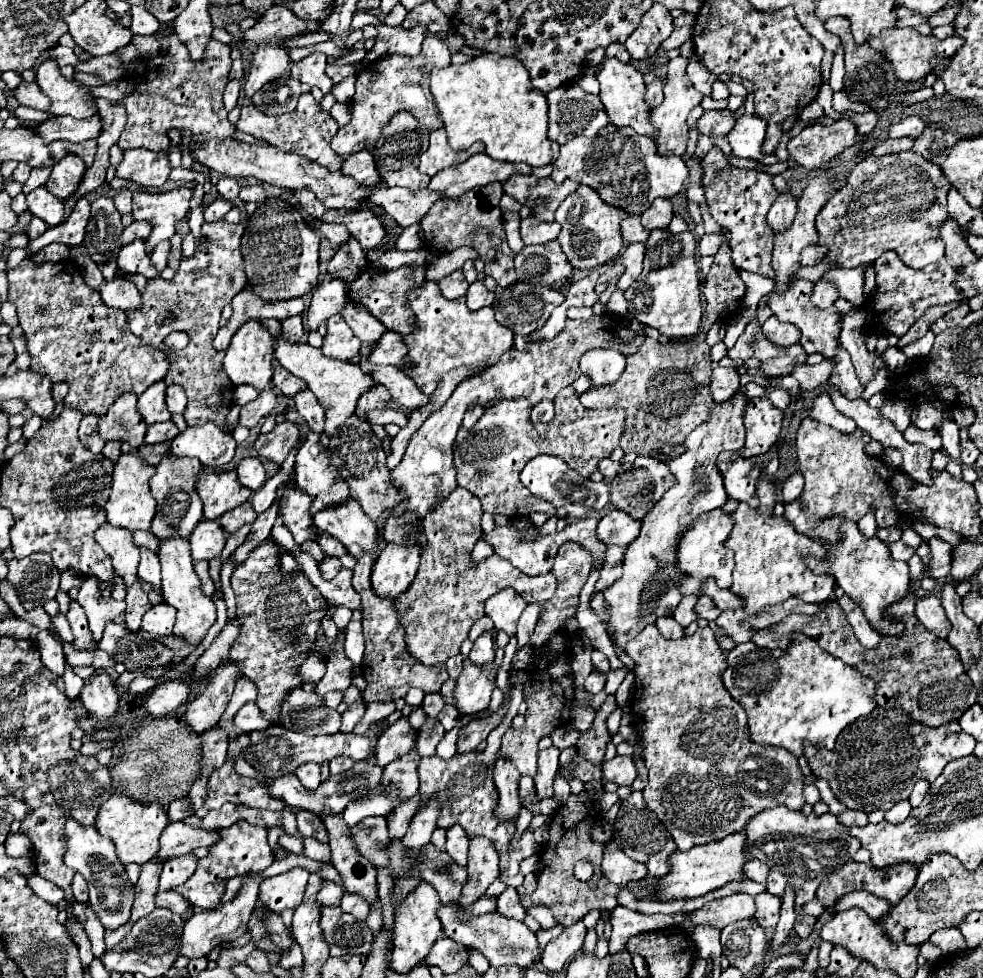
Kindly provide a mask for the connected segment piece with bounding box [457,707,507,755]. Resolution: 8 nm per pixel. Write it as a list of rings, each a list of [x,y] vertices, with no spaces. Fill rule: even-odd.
[[[507,707],[497,711],[497,713],[493,713],[487,719],[475,719],[475,721],[463,725],[459,729],[459,737],[457,737],[457,755],[463,755],[463,753],[469,753],[469,751],[477,749],[477,745],[483,739],[487,739],[487,735],[501,723],[505,711],[507,711]]]

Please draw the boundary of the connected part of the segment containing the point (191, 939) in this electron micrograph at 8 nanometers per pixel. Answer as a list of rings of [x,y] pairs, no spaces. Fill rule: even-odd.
[[[245,873],[241,889],[237,891],[237,895],[231,901],[227,901],[225,905],[221,905],[213,911],[197,911],[191,919],[187,919],[185,927],[183,927],[181,955],[187,955],[191,959],[205,957],[215,945],[227,945],[227,943],[233,943],[235,939],[239,939],[247,931],[247,921],[257,903],[257,891],[259,891],[261,881],[263,881],[263,877],[259,877],[257,873]]]

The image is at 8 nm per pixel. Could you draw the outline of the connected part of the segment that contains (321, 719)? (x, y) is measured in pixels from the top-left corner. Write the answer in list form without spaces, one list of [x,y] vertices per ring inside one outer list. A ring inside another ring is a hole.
[[[297,687],[291,689],[281,703],[281,717],[277,723],[287,729],[297,729],[297,733],[333,735],[339,731],[341,715],[327,707],[311,689]]]

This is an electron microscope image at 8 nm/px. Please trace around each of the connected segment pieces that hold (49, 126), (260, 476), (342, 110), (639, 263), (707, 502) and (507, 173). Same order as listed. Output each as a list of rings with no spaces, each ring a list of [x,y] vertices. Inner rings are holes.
[[[97,113],[87,119],[73,119],[69,115],[63,115],[63,117],[57,115],[39,123],[37,127],[33,127],[33,131],[43,139],[43,143],[51,143],[55,139],[67,139],[67,141],[79,143],[85,139],[97,139],[101,131],[101,119]]]
[[[245,457],[239,465],[237,465],[237,475],[239,475],[239,483],[249,487],[251,491],[257,491],[263,487],[263,483],[267,481],[267,473],[263,463],[257,457]]]
[[[335,103],[335,105],[331,107],[331,111],[329,111],[329,113],[335,117],[335,121],[337,121],[337,125],[339,125],[339,127],[343,127],[343,125],[351,119],[349,105],[347,105],[347,103]]]
[[[631,243],[625,247],[625,251],[613,261],[613,263],[621,263],[625,265],[625,273],[621,275],[617,287],[621,291],[625,291],[641,273],[643,267],[643,255],[645,255],[645,245],[643,243]]]
[[[739,389],[725,403],[715,403],[709,411],[707,423],[693,429],[685,441],[685,451],[675,459],[669,459],[669,471],[675,475],[675,485],[663,493],[663,497],[655,503],[655,507],[641,521],[639,537],[627,547],[623,559],[623,575],[611,587],[605,589],[605,599],[611,605],[609,629],[607,633],[615,633],[615,641],[623,647],[629,639],[633,639],[641,629],[649,623],[655,623],[663,615],[673,615],[675,607],[681,601],[681,573],[677,569],[677,545],[691,521],[699,515],[709,513],[727,503],[727,493],[723,487],[723,477],[717,469],[717,457],[721,451],[731,449],[739,451],[745,441],[745,427],[741,425],[741,409],[745,407],[745,393]]]
[[[477,153],[463,163],[443,169],[443,173],[437,173],[427,189],[439,193],[441,199],[455,199],[473,187],[481,187],[493,181],[503,183],[515,173],[527,175],[531,173],[531,167],[525,163],[495,161],[487,153]]]

